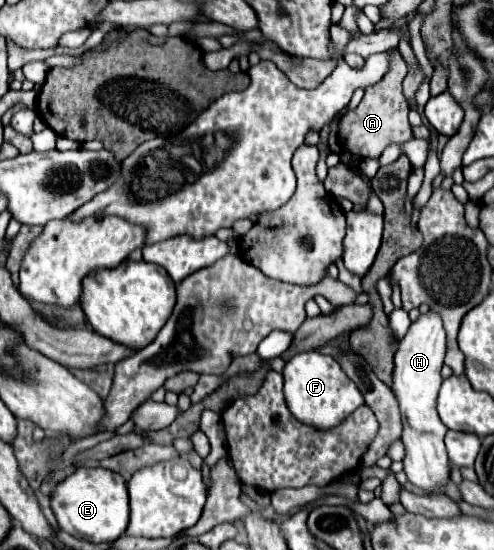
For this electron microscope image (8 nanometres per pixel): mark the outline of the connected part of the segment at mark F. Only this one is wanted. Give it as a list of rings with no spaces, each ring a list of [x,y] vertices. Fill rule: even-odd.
[[[316,350],[300,352],[292,360],[288,360],[282,370],[282,376],[286,404],[300,422],[306,422],[306,426],[332,430],[358,406],[364,404],[364,396],[360,394],[356,384],[344,374],[340,364],[332,356],[324,356]]]

